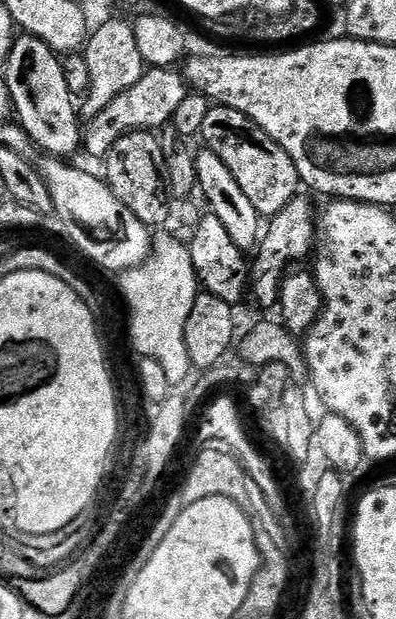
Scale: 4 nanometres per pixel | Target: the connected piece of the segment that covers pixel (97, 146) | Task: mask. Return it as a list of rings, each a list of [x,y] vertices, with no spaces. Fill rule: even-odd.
[[[149,67],[143,77],[127,93],[119,93],[103,113],[99,113],[94,119],[88,120],[83,131],[83,151],[86,151],[91,158],[97,161],[104,160],[109,154],[111,145],[119,141],[132,131],[152,131],[156,132],[157,127],[168,128],[173,121],[175,109],[182,104],[183,99],[191,93],[187,86],[184,74],[180,70],[168,67]]]

